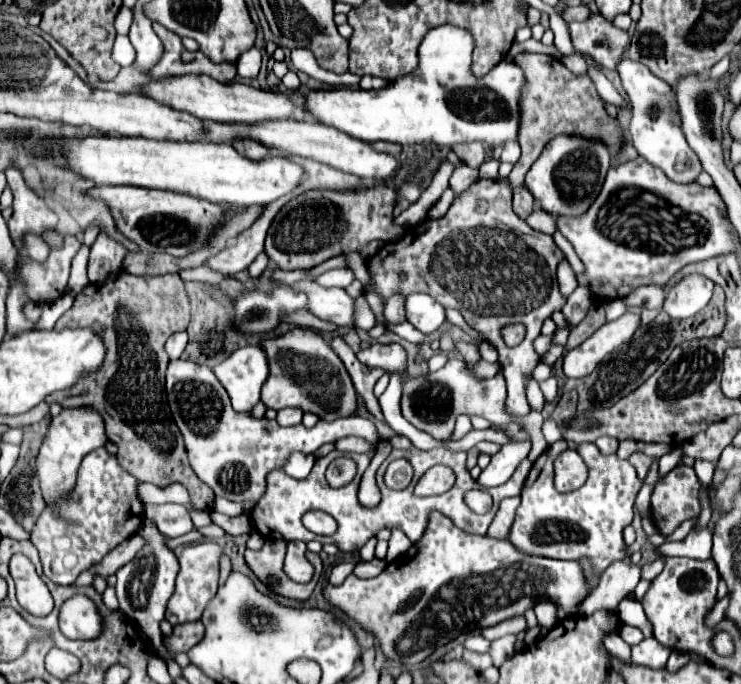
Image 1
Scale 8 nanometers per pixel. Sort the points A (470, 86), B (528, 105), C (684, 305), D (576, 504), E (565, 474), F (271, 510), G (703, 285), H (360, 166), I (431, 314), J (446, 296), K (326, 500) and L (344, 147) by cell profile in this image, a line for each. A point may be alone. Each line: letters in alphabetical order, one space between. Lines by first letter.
A
B
C G
D
E
F K
H L
I
J

